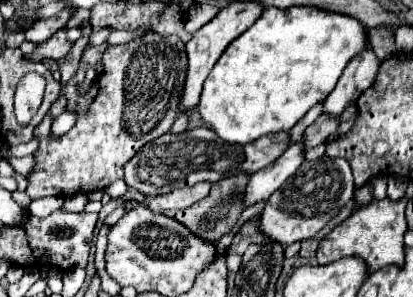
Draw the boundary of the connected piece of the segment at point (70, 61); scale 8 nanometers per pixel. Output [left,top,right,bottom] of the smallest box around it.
[58,38,88,87]

